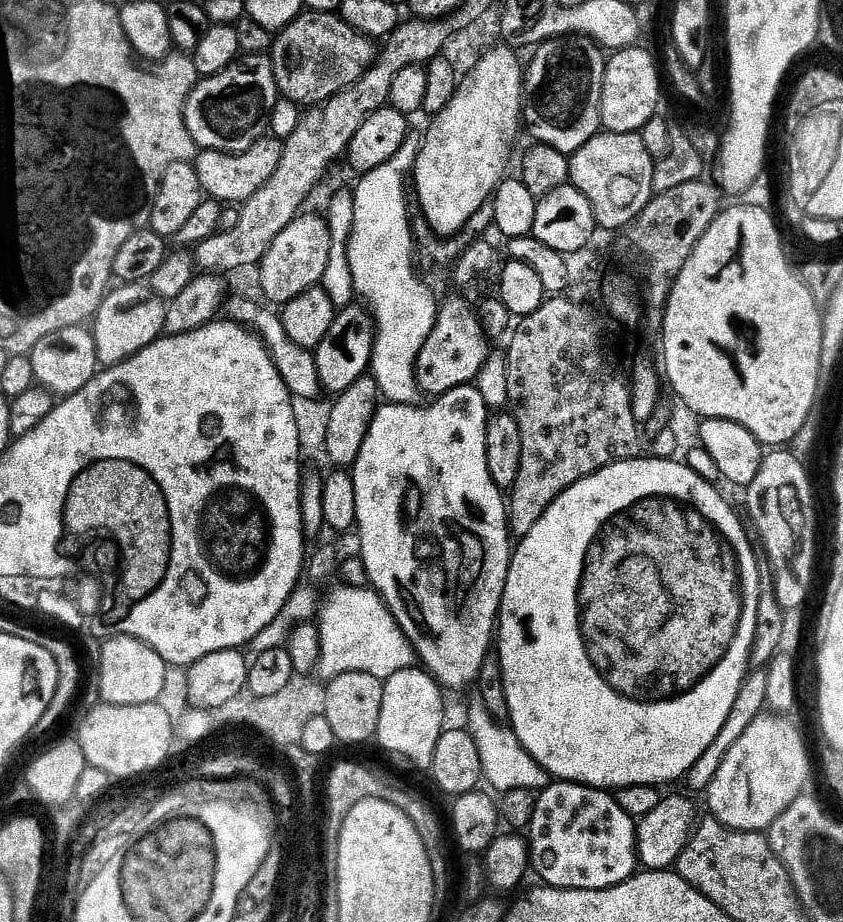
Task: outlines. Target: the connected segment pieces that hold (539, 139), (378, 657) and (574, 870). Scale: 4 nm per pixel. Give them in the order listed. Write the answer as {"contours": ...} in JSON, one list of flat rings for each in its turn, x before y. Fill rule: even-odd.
{"contours":[[[569,36,567,38,557,38,555,40,545,40,543,44,535,49,536,57,529,64,526,64,526,75,523,77,523,95,526,99,523,101,523,123,532,127,532,140,538,144,548,144,554,150,571,154,577,152,582,146,586,146,586,142,590,142,590,138,594,138,601,131,600,107,602,106,602,90,604,89,604,66,606,63,605,53,600,45,594,43,593,40,586,36]],[[371,587,364,588,336,588,328,597,324,604,318,608,318,627,320,629,320,660,318,663,318,673,324,682,329,682,338,678,339,675,348,671,361,671,362,674,376,675,382,681,393,676,395,672,401,672,410,667,410,645,408,637,405,635,400,623,395,620,392,614,386,614,387,606,380,593]],[[556,780,537,796,528,833,529,863,547,887,606,890,636,874,637,823,611,791]]]}

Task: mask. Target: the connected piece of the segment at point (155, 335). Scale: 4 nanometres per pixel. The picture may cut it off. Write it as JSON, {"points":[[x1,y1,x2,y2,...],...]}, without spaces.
{"points":[[121,283,116,287,105,295,90,328,92,337,96,339,97,361,104,366,120,364,130,359,165,335,165,301,161,300,147,283]]}

